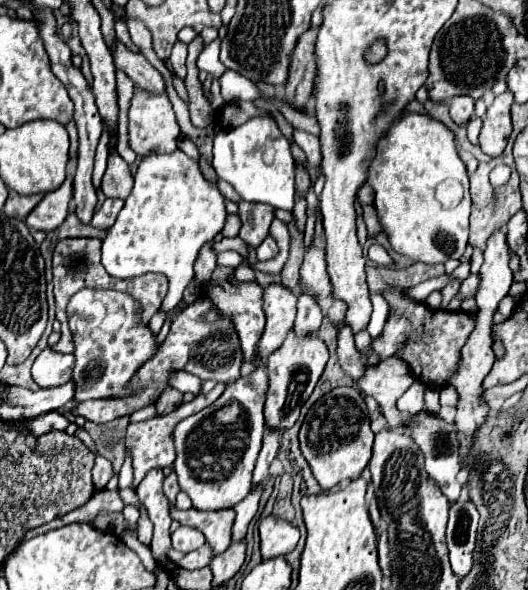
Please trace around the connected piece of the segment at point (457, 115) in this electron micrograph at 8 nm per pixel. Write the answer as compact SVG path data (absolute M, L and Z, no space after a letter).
M457 95L455 99L449 99L449 111L451 111L451 119L459 125L467 123L473 115L473 105L475 101L467 95Z

